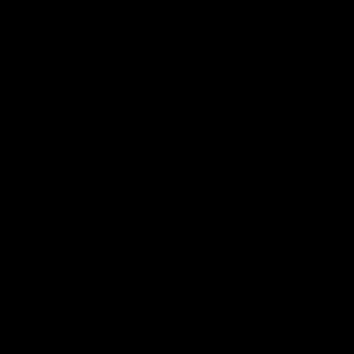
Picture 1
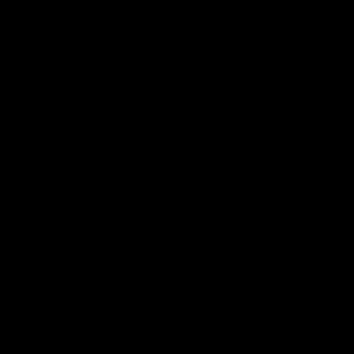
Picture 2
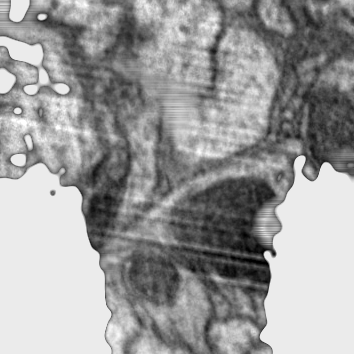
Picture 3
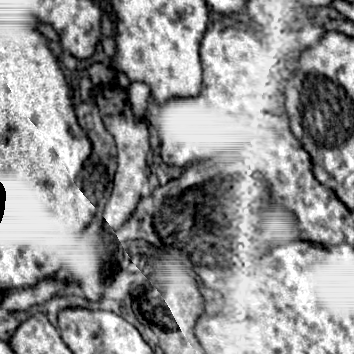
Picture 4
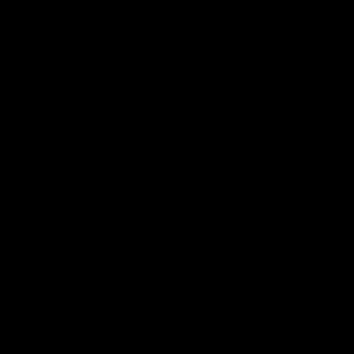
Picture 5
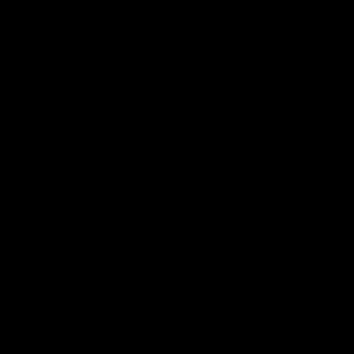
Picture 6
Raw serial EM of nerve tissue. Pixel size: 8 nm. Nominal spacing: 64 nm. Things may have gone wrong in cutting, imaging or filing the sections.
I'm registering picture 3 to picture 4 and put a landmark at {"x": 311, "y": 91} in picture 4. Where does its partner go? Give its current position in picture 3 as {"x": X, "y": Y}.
{"x": 322, "y": 115}

